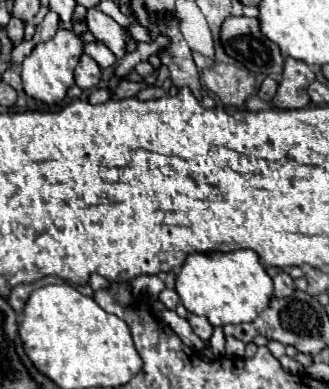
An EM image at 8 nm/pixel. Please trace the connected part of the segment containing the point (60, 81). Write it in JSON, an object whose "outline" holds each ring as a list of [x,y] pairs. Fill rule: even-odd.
{"outline":[[[72,20],[72,28],[64,30],[58,28],[58,32],[46,40],[34,46],[32,54],[24,58],[22,62],[22,82],[24,82],[24,92],[36,100],[42,100],[46,104],[60,102],[66,96],[66,90],[74,84],[74,68],[84,54],[84,42],[82,34],[86,32],[86,20],[76,22]]]}

